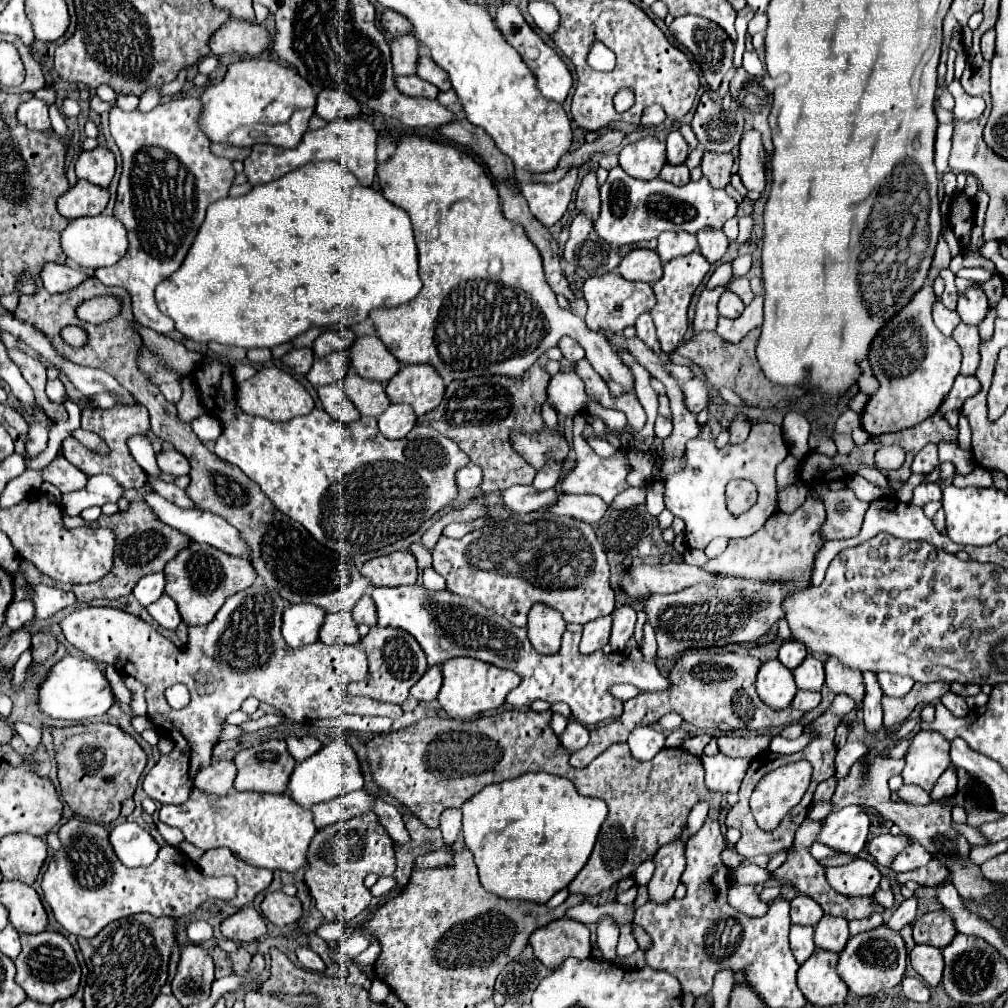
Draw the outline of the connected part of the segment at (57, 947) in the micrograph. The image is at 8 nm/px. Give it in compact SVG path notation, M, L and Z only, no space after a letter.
M45 930L39 934L23 934L21 944L23 944L23 950L15 960L17 984L25 990L25 994L31 1000L41 1004L53 1004L77 992L79 980L81 980L81 966L77 962L77 954L73 946L61 932Z

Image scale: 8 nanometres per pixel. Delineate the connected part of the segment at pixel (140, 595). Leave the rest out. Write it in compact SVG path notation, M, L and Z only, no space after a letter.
M159 572L159 574L149 574L145 578L141 578L133 590L133 596L143 604L143 606L149 606L151 602L159 600L161 594L165 590L165 576Z

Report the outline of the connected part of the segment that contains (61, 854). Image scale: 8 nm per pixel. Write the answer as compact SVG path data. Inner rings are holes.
M73 818L59 828L59 838L63 846L55 852L55 860L49 862L41 888L55 920L75 936L93 938L107 924L139 912L147 912L155 918L187 916L195 912L205 898L229 900L237 890L235 878L205 878L199 868L173 846L163 846L151 866L127 868L113 852L107 828L95 822Z

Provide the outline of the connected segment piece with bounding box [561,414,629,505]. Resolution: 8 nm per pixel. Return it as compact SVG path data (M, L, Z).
M582 414L573 418L573 450L577 454L577 466L561 480L561 488L565 494L595 494L599 496L605 504L610 505L619 492L629 488L627 484L627 474L629 474L629 460L627 460L627 450L619 448L613 456L609 458L599 458L591 446L583 440L582 431L586 420Z

